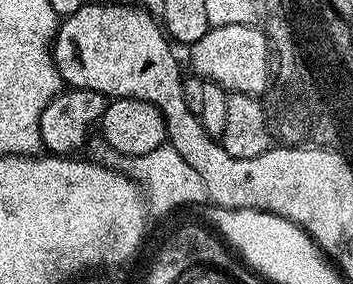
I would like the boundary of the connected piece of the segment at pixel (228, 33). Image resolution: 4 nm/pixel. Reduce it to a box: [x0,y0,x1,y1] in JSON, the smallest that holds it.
[189,24,272,96]

